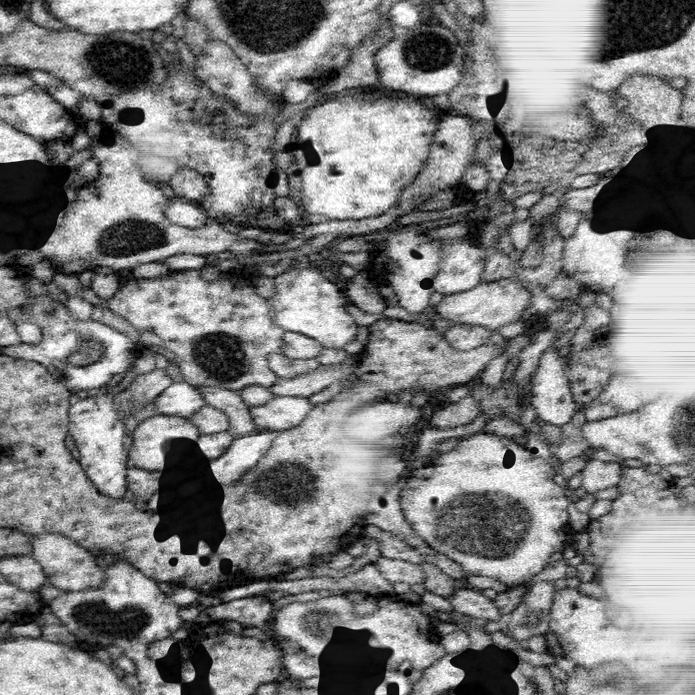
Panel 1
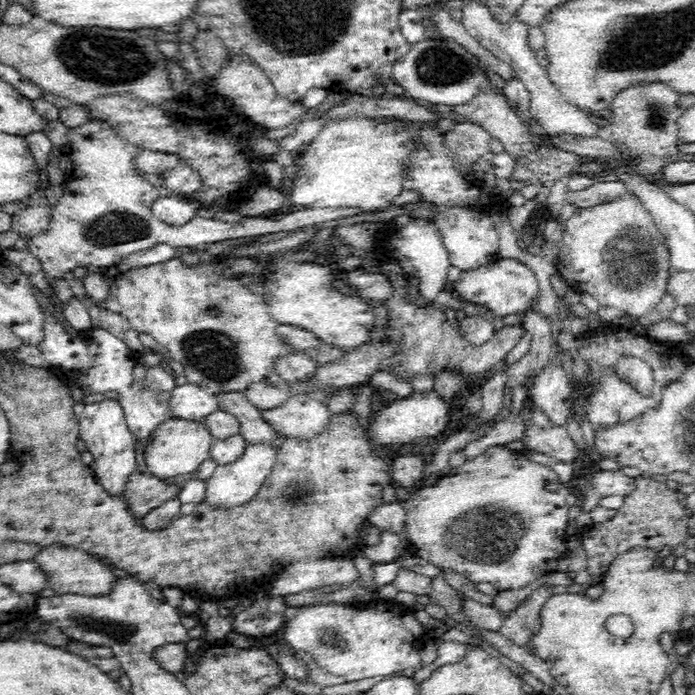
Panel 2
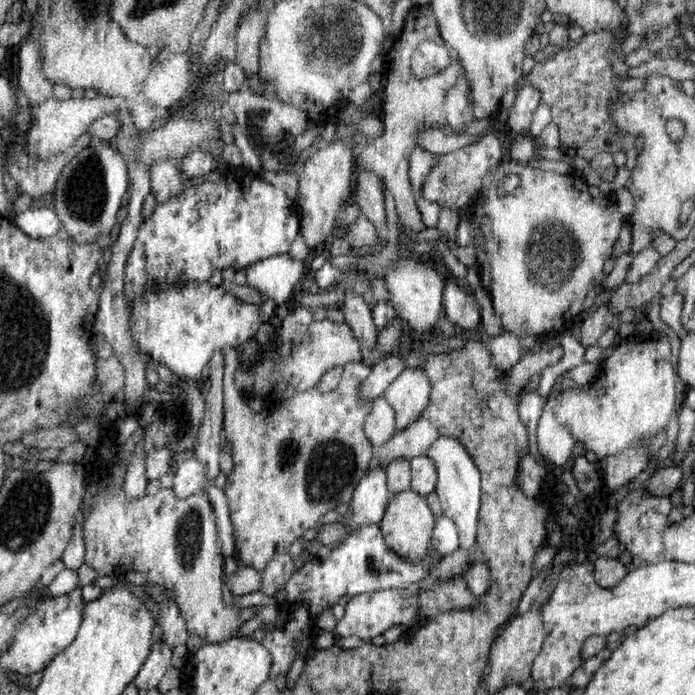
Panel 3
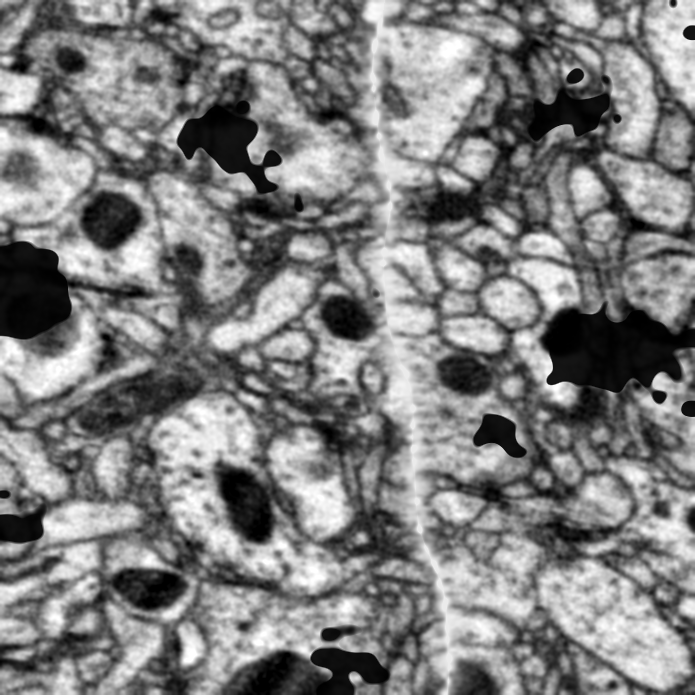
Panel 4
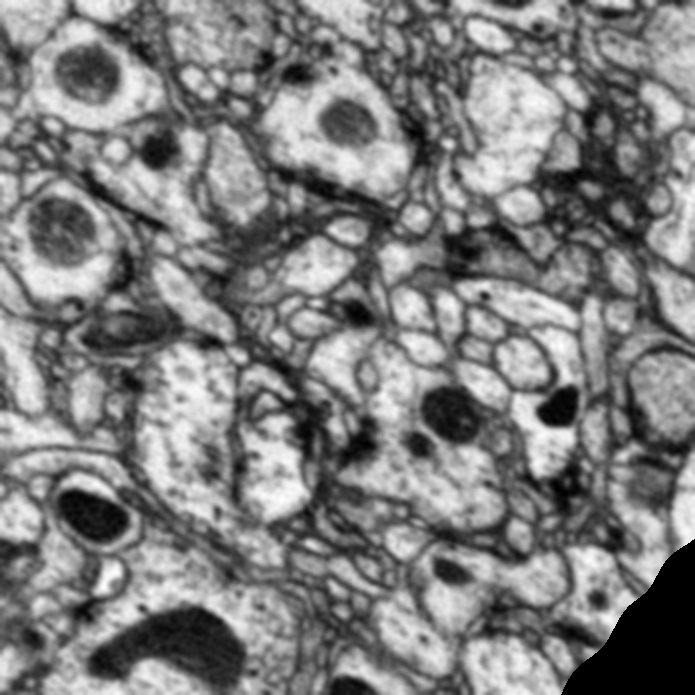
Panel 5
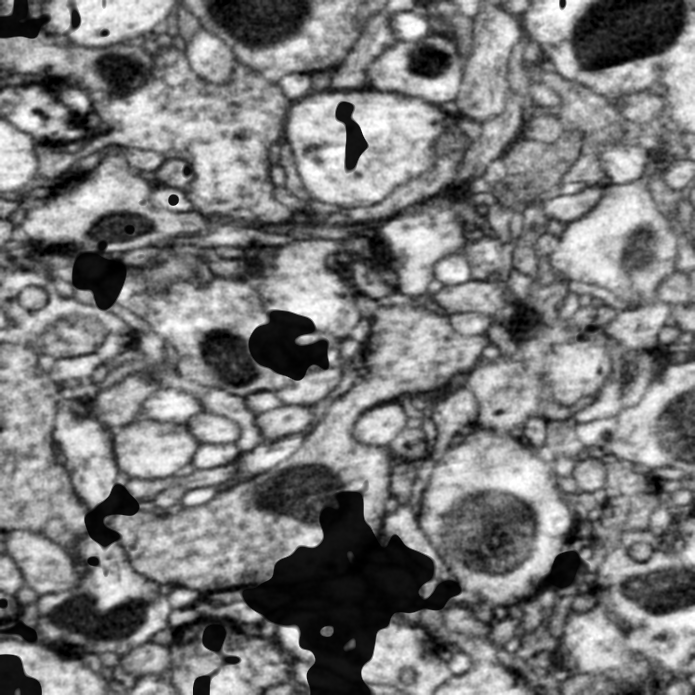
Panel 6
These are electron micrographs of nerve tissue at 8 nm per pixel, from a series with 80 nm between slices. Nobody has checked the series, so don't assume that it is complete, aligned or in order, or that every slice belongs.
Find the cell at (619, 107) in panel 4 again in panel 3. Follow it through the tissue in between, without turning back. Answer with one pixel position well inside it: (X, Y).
(577, 608)

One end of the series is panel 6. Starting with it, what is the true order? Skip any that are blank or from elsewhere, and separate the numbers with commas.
6, 1, 2, 3, 5, 4

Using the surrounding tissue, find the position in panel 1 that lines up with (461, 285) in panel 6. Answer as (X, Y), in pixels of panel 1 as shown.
(463, 295)

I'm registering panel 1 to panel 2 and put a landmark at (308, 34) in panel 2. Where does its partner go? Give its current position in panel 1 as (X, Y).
(287, 28)

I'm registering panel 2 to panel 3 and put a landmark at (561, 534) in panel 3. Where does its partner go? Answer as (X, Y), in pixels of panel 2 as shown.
(203, 602)

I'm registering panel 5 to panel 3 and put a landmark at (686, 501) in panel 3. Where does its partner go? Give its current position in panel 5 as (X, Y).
(627, 102)

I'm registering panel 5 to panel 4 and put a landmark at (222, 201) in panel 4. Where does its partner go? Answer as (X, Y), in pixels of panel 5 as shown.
(271, 162)

